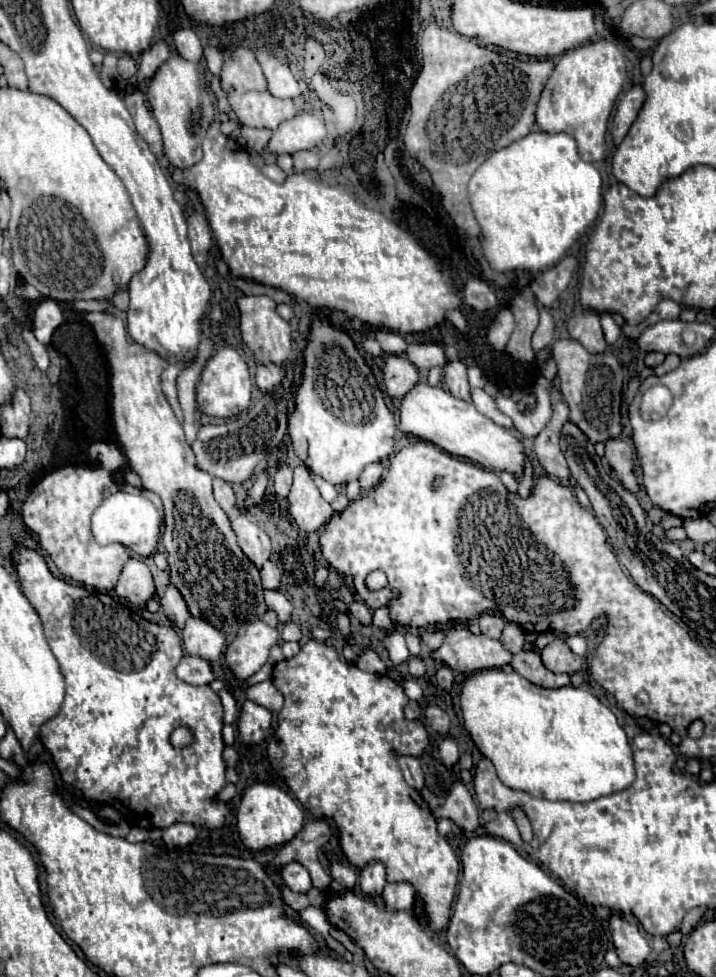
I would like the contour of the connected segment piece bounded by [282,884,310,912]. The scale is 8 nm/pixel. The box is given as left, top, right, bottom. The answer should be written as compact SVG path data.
M282 884L282 898L284 898L284 902L286 902L292 910L296 910L296 912L302 912L304 908L310 906L310 904L308 904L308 898L306 898L304 894L292 892L290 888L286 888L286 884Z

